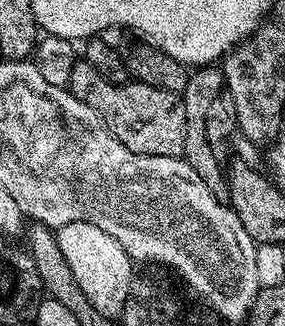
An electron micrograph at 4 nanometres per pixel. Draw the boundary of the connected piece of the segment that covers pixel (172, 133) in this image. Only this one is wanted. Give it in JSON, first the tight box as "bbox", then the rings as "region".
{"bbox":[67,59,187,156],"region":[[[84,59],[78,60],[76,67],[71,71],[67,89],[80,101],[92,105],[107,122],[109,132],[131,151],[139,155],[182,156],[183,139],[187,139],[187,115],[183,111],[183,103],[178,94],[132,79],[124,85],[112,85]]]}

